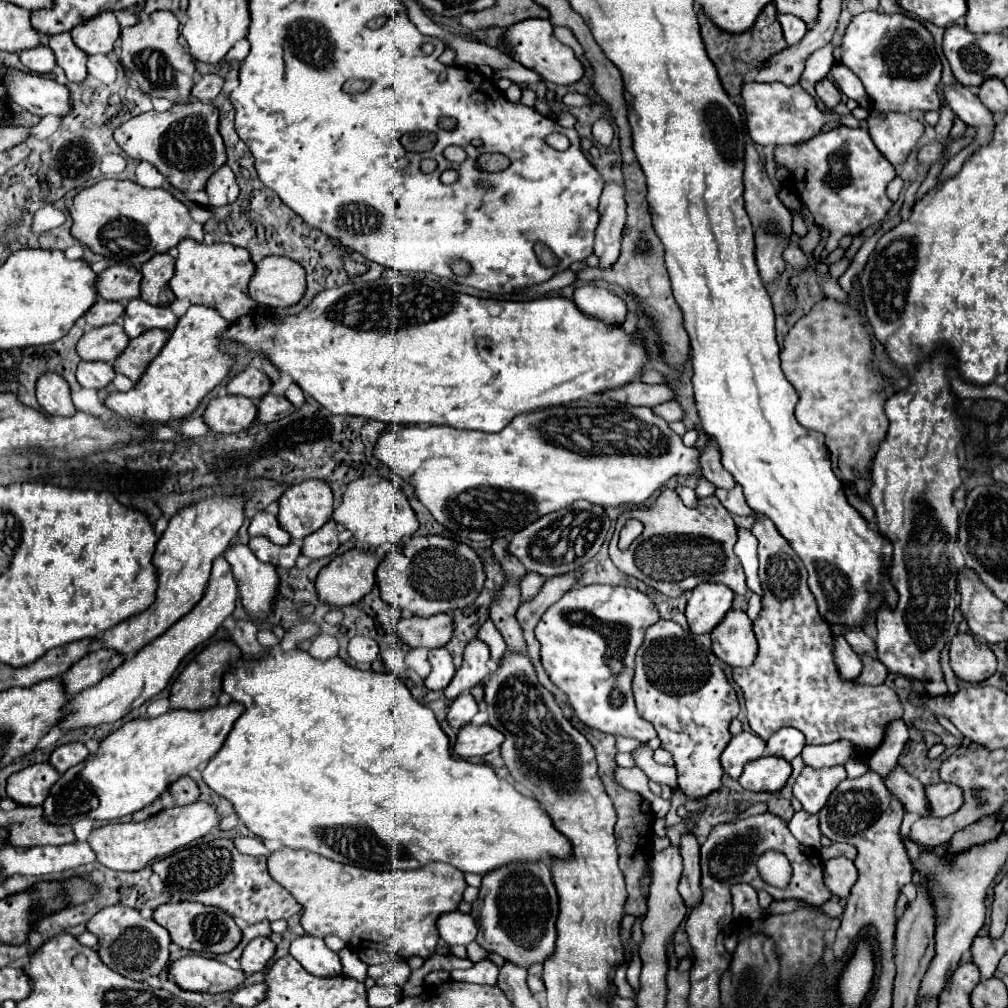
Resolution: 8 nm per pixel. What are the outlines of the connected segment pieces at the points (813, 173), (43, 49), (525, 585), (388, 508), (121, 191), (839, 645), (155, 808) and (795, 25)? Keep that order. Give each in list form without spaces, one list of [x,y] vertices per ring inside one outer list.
[[[839,126],[825,134],[815,136],[813,140],[805,142],[803,146],[777,146],[775,160],[779,166],[787,166],[793,172],[795,188],[799,190],[799,194],[797,194],[799,200],[813,212],[815,222],[821,228],[829,230],[829,240],[827,240],[829,252],[837,248],[839,240],[845,234],[859,234],[865,228],[869,228],[871,224],[879,224],[887,216],[889,208],[893,206],[893,202],[885,194],[885,188],[897,176],[897,172],[895,172],[893,164],[889,160],[885,160],[885,156],[881,156],[881,152],[871,142],[869,132],[863,128]]]
[[[37,46],[31,50],[23,50],[19,58],[21,58],[21,64],[27,66],[35,74],[49,74],[55,68],[55,56],[49,46]]]
[[[529,572],[523,580],[521,580],[521,602],[529,602],[537,596],[537,592],[543,588],[543,578],[539,574]]]
[[[367,476],[353,480],[347,484],[347,490],[343,494],[341,506],[333,514],[335,522],[341,522],[355,540],[361,540],[367,548],[377,548],[385,542],[401,544],[405,538],[413,536],[413,532],[419,528],[419,522],[415,518],[415,512],[411,510],[405,494],[401,494],[389,480]]]
[[[99,180],[95,186],[83,188],[73,198],[69,214],[73,220],[73,238],[91,252],[129,266],[145,264],[155,254],[177,246],[183,238],[203,240],[203,226],[189,216],[183,202],[163,188],[145,188],[131,180]]]
[[[843,636],[833,638],[833,660],[837,664],[841,680],[851,680],[851,678],[859,676],[859,672],[863,670],[861,658],[851,650],[851,646],[847,644],[847,640]]]
[[[159,798],[159,800],[155,800],[151,806],[147,806],[147,808],[139,810],[139,812],[135,812],[135,814],[133,814],[133,820],[135,820],[135,822],[141,822],[141,820],[145,820],[145,818],[149,818],[149,816],[157,814],[157,812],[159,812],[159,808],[161,808],[161,798]]]
[[[779,14],[779,22],[783,26],[783,34],[785,34],[785,40],[789,46],[797,44],[807,32],[805,22],[793,14]]]

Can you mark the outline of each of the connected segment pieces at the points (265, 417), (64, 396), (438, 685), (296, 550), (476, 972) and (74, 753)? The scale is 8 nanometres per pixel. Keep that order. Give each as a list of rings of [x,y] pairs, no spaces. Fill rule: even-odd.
[[[267,394],[265,398],[261,398],[261,402],[257,406],[257,420],[261,420],[261,422],[273,422],[273,420],[289,416],[293,410],[295,408],[291,406],[291,402],[285,396]]]
[[[43,374],[37,380],[37,402],[47,414],[73,416],[75,406],[71,402],[71,390],[65,378],[59,374]]]
[[[435,648],[429,650],[429,662],[431,662],[431,674],[425,678],[425,686],[429,690],[443,690],[455,676],[453,660],[445,648]]]
[[[255,536],[249,540],[249,548],[253,550],[253,554],[267,562],[273,564],[275,568],[285,566],[285,568],[293,568],[297,556],[301,554],[301,544],[299,542],[289,542],[287,546],[277,546],[271,540],[267,540],[265,536]]]
[[[489,958],[475,962],[471,968],[467,970],[453,970],[451,978],[453,980],[461,980],[461,982],[473,982],[473,984],[495,984],[497,982],[497,974],[499,968],[497,964],[493,964]]]
[[[71,742],[71,744],[63,744],[59,748],[53,750],[51,754],[51,764],[57,768],[59,774],[67,772],[71,766],[75,764],[81,764],[91,752],[87,750],[85,744],[81,742]]]

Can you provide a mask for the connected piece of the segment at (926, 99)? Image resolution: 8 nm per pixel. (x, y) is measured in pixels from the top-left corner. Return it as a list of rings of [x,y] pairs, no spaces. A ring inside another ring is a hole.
[[[863,12],[851,20],[833,54],[839,64],[849,66],[861,78],[875,112],[939,110],[937,84],[941,80],[941,62],[935,54],[933,36],[919,20],[905,14]]]

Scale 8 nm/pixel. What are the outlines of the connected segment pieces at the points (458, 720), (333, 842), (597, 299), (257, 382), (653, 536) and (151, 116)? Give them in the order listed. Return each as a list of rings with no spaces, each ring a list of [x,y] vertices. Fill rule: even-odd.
[[[463,692],[461,696],[457,696],[457,700],[451,702],[449,712],[447,712],[447,724],[453,730],[459,730],[461,726],[469,724],[471,718],[477,714],[477,702],[469,692]]]
[[[275,644],[267,648],[263,656],[247,658],[247,660],[243,658],[243,666],[233,666],[229,672],[225,672],[223,692],[229,694],[231,702],[241,704],[245,710],[233,724],[233,730],[229,732],[221,754],[215,754],[207,762],[207,766],[201,770],[201,774],[211,790],[215,790],[217,794],[221,794],[233,804],[239,820],[255,836],[259,836],[271,852],[282,847],[293,848],[293,850],[303,848],[335,862],[353,864],[359,868],[379,870],[379,872],[415,870],[415,868],[423,868],[429,862],[445,862],[459,868],[461,872],[475,872],[475,874],[487,874],[509,862],[537,862],[537,860],[549,860],[549,858],[563,858],[571,854],[569,840],[553,828],[549,814],[541,810],[535,798],[527,798],[521,792],[517,792],[507,780],[501,780],[491,766],[459,760],[451,754],[449,738],[439,728],[433,712],[421,706],[411,696],[407,686],[393,674],[359,670],[343,662],[339,656],[333,656],[329,660],[317,660],[301,648],[283,652],[281,646]]]
[[[583,284],[575,290],[573,302],[591,318],[597,318],[609,326],[619,326],[627,316],[625,302],[607,288],[595,284]]]
[[[247,366],[243,372],[233,376],[225,388],[227,388],[227,394],[237,394],[237,396],[245,396],[251,400],[259,400],[271,390],[271,380],[265,374],[261,374],[257,368]]]
[[[665,488],[651,506],[621,512],[615,534],[609,542],[609,556],[621,572],[645,582],[665,596],[679,596],[681,592],[693,590],[701,582],[725,584],[735,594],[745,594],[749,588],[745,584],[743,566],[733,552],[735,542],[735,522],[715,496],[699,498],[697,506],[689,508],[681,502],[675,490]],[[629,518],[641,520],[645,530],[631,542],[627,550],[619,550],[619,530]]]
[[[191,100],[187,104],[175,104],[167,112],[145,112],[145,114],[133,116],[123,126],[119,126],[117,132],[113,132],[113,138],[115,138],[119,148],[129,158],[145,160],[145,162],[153,164],[169,180],[169,184],[173,184],[179,190],[187,190],[187,192],[203,190],[207,178],[217,168],[221,168],[225,164],[225,158],[227,158],[225,144],[223,144],[221,134],[219,134],[219,116],[217,116],[217,110],[211,104],[197,102],[197,100]]]

